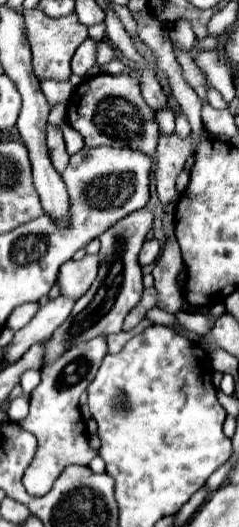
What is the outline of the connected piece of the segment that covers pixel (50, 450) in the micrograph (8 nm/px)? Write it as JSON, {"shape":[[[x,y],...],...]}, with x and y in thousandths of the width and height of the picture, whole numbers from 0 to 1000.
{"shape":[[[393,639],[377,647],[326,651],[301,662],[285,662],[251,681],[226,689],[176,696],[176,727],[134,742],[126,761],[126,784],[75,799],[75,806],[159,833],[159,856],[151,871],[126,879],[126,886],[100,898],[100,924],[126,939],[176,943],[209,932],[226,920],[226,909],[259,898],[259,890],[293,879],[368,882],[393,863],[410,863],[402,852],[377,848],[368,825],[360,825],[360,803],[326,776],[326,757],[360,742],[360,734],[385,727],[435,674],[444,674],[444,639]]]}

